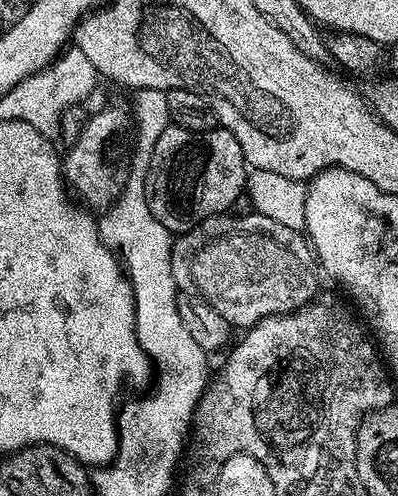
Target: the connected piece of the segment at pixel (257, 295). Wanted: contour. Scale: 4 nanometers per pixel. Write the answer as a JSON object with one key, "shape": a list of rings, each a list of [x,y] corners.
{"shape":[[[257,212],[242,215],[234,213],[212,216],[196,224],[196,228],[175,237],[170,259],[172,276],[179,291],[216,308],[216,312],[220,312],[220,316],[224,316],[224,320],[228,320],[234,328],[255,326],[260,320],[271,318],[274,314],[291,314],[314,301],[319,293],[318,278],[314,275],[316,255],[305,233],[284,228],[284,224],[276,224],[276,220]]]}

